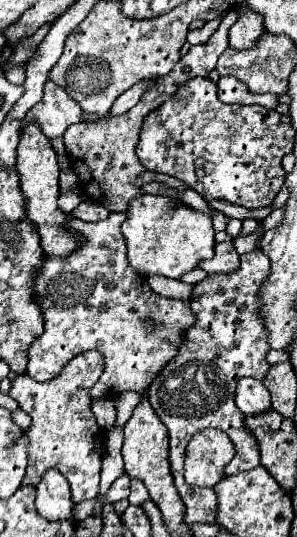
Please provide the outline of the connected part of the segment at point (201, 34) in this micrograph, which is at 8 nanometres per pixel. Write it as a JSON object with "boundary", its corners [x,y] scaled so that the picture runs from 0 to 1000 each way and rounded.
{"boundary":[[[731,30],[731,34],[717,34],[717,37],[704,37],[704,41],[690,41],[690,48],[677,52],[677,56],[643,56],[636,63],[630,63],[630,78],[650,86],[650,82],[684,82],[690,74],[704,74],[704,67],[717,63],[717,56],[744,45],[744,30]]]}

